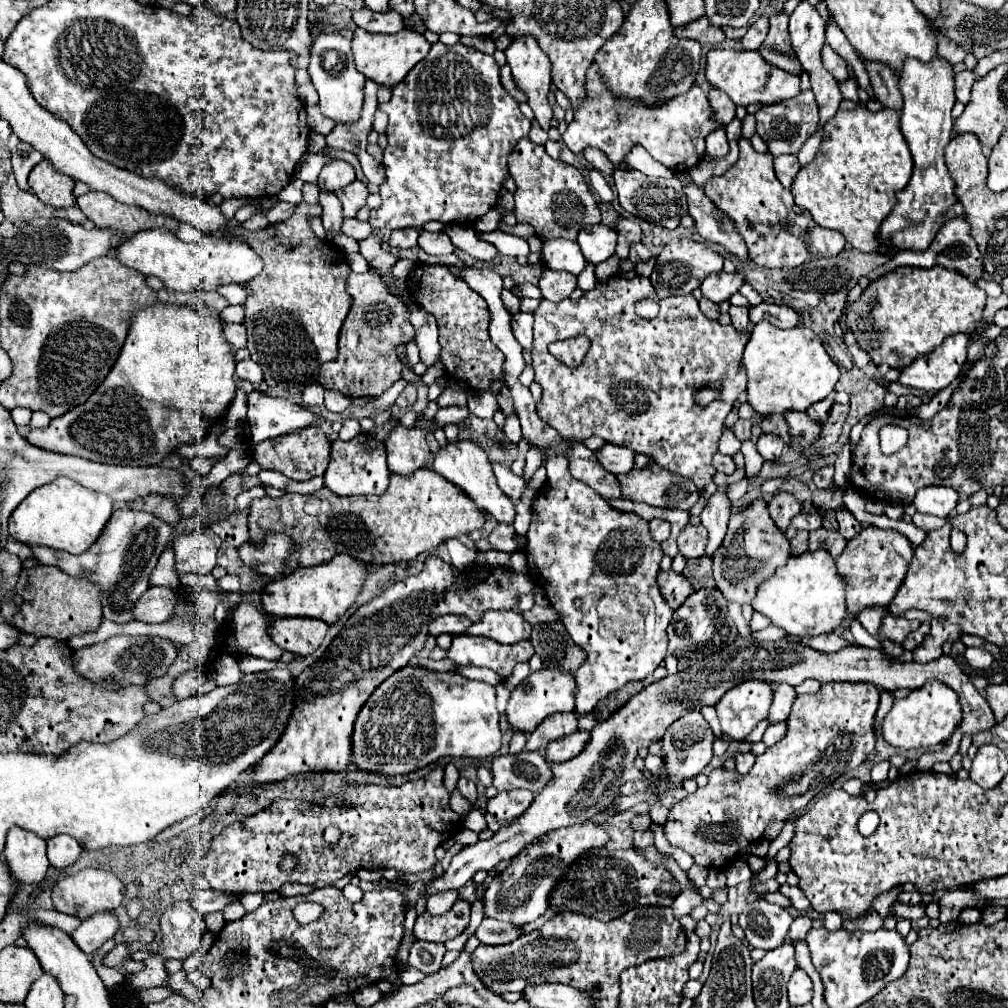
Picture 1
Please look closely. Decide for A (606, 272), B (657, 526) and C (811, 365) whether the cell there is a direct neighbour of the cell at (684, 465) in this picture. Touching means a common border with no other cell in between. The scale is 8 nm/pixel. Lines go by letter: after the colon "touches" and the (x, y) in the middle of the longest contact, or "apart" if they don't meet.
A: touches (607, 281)
B: apart
C: touches (742, 364)

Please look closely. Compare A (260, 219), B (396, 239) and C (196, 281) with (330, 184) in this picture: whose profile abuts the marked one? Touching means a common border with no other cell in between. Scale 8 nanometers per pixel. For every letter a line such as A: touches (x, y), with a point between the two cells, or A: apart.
A: apart
B: apart
C: apart

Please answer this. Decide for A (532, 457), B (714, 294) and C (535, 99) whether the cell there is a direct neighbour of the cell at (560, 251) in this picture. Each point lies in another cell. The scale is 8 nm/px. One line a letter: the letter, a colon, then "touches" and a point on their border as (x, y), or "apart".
A: apart
B: apart
C: apart

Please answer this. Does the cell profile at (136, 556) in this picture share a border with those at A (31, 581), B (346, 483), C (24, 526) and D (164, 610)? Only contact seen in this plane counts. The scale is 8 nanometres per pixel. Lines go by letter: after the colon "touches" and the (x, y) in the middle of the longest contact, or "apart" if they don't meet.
A: touches (81, 578)
B: apart
C: touches (82, 552)
D: touches (138, 600)

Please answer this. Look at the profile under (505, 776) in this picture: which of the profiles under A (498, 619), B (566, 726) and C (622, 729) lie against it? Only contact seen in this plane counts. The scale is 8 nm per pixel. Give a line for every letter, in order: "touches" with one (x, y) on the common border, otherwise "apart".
A: apart
B: touches (533, 750)
C: touches (549, 781)

